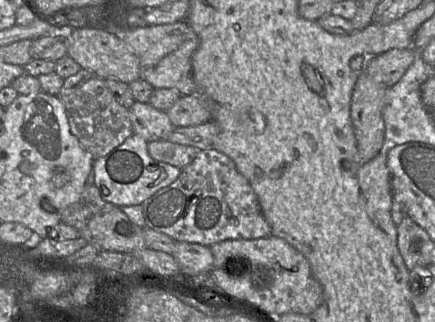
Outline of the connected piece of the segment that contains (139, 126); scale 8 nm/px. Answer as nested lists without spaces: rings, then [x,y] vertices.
[[[135,103],[128,109],[134,133],[141,135],[148,143],[167,140],[167,136],[176,128],[167,112],[154,108],[149,103]]]

